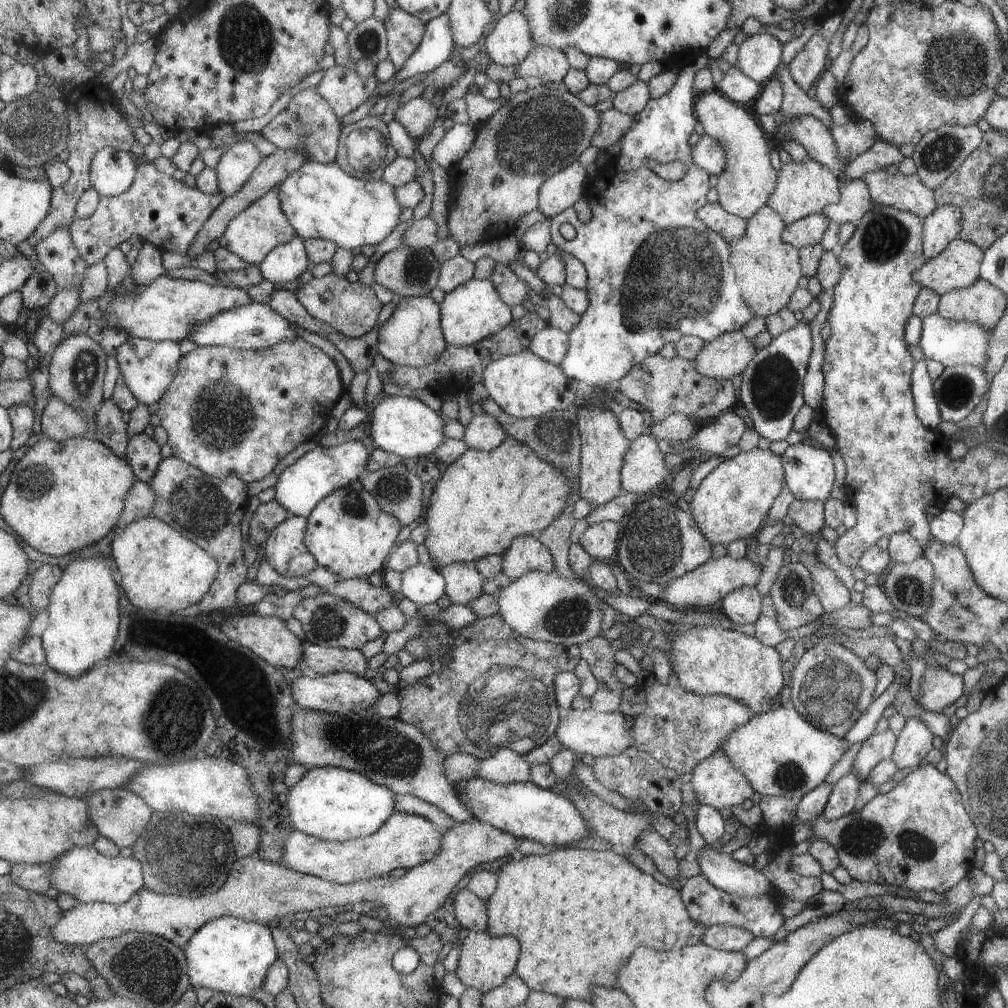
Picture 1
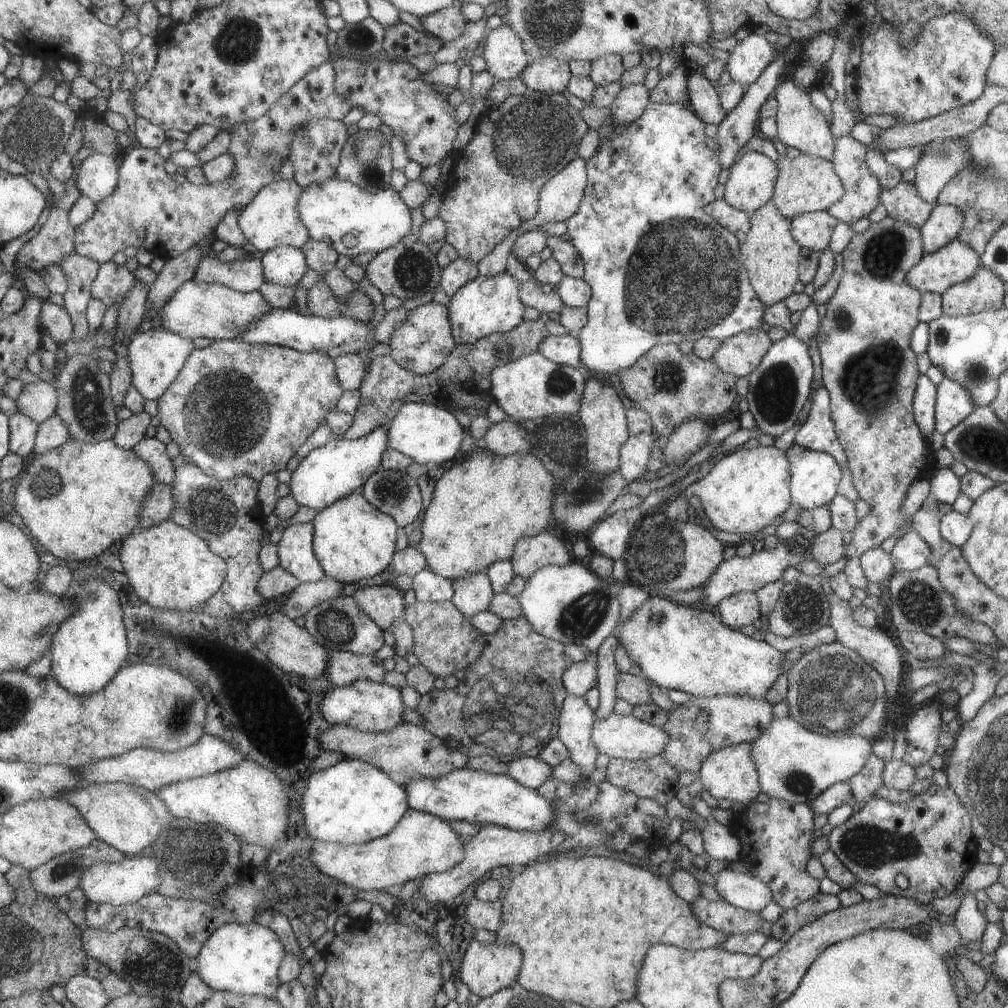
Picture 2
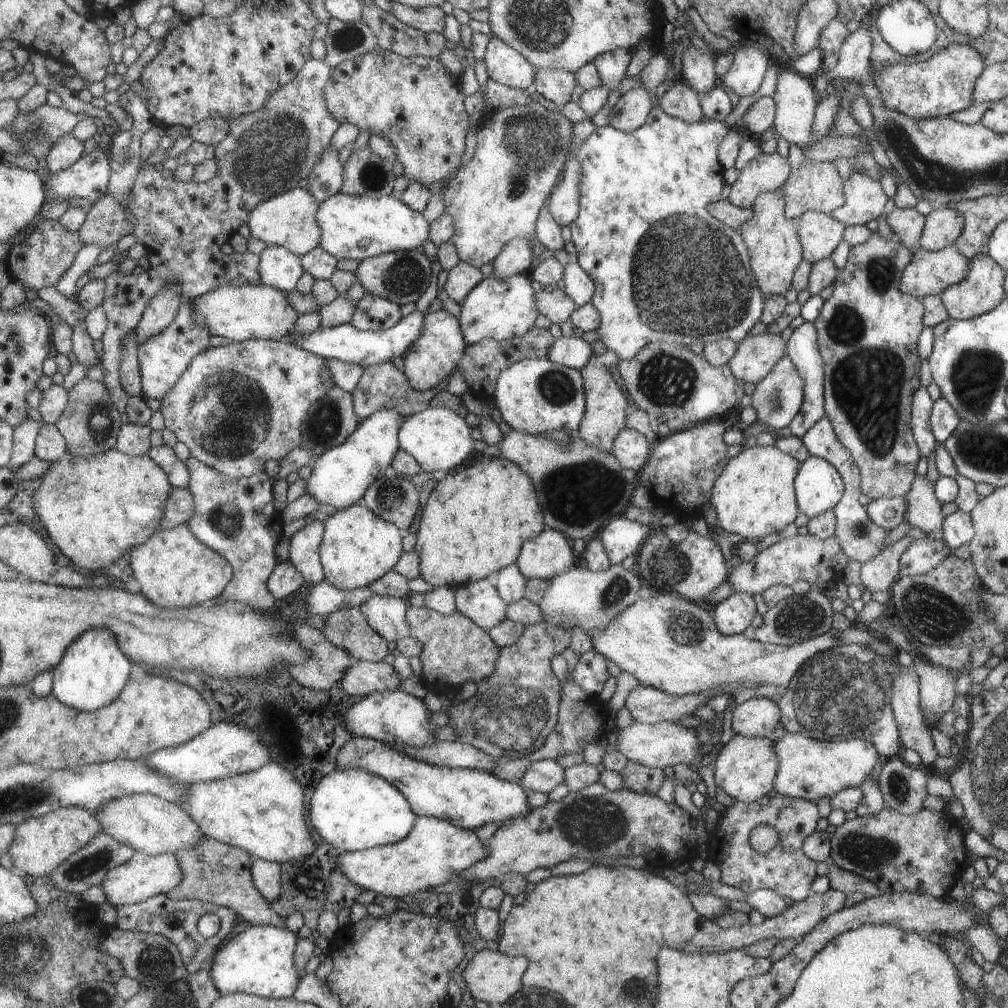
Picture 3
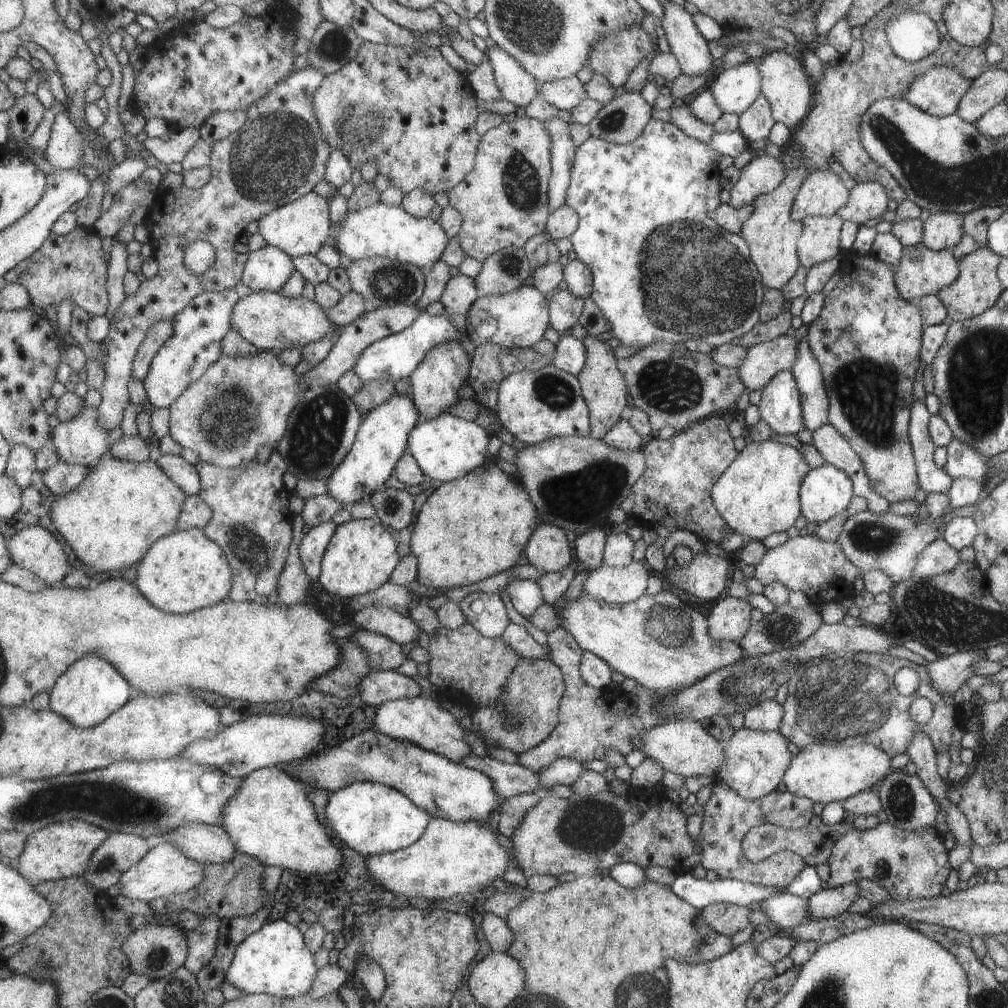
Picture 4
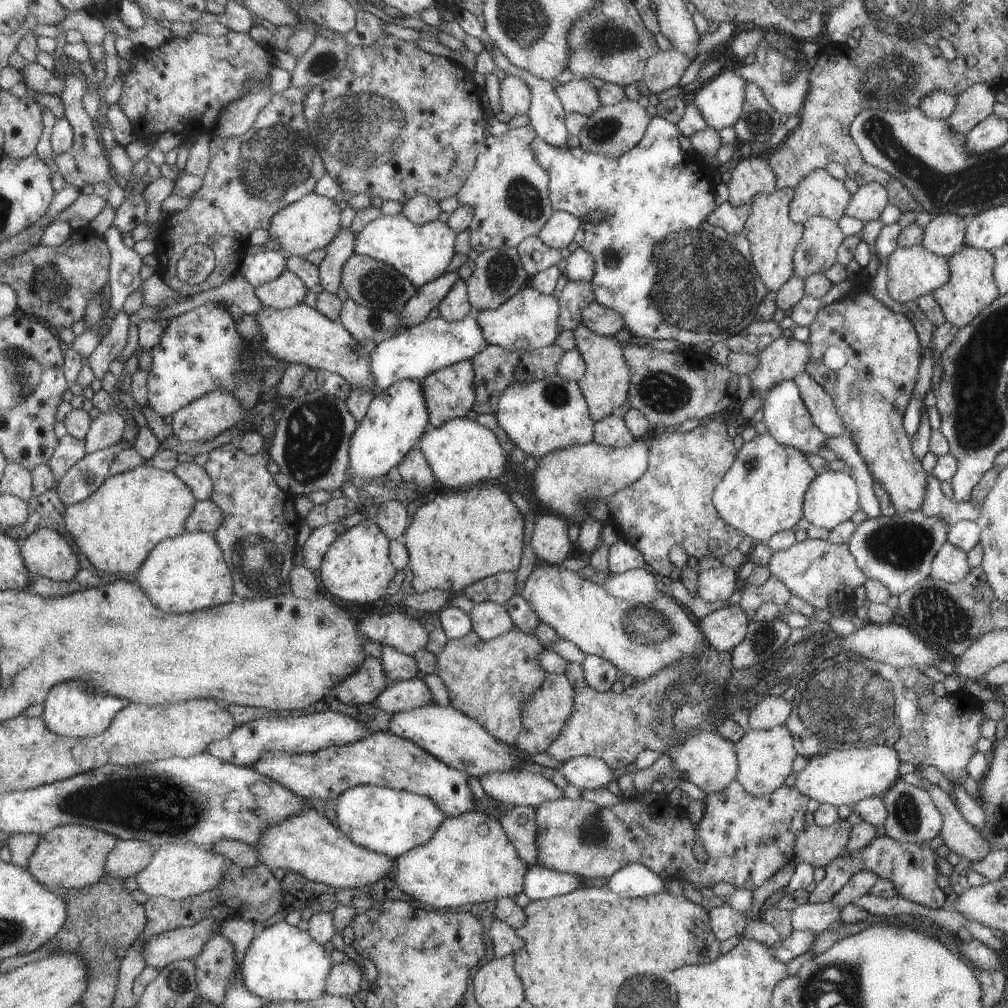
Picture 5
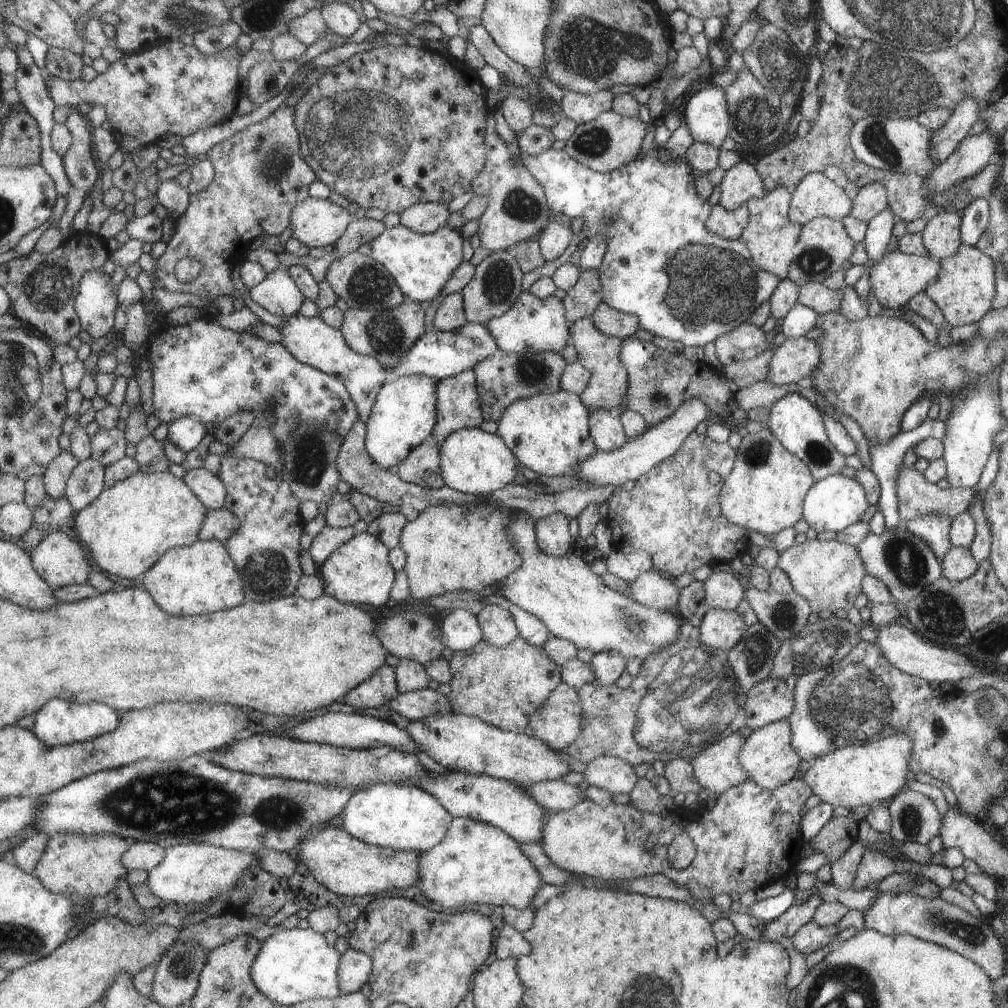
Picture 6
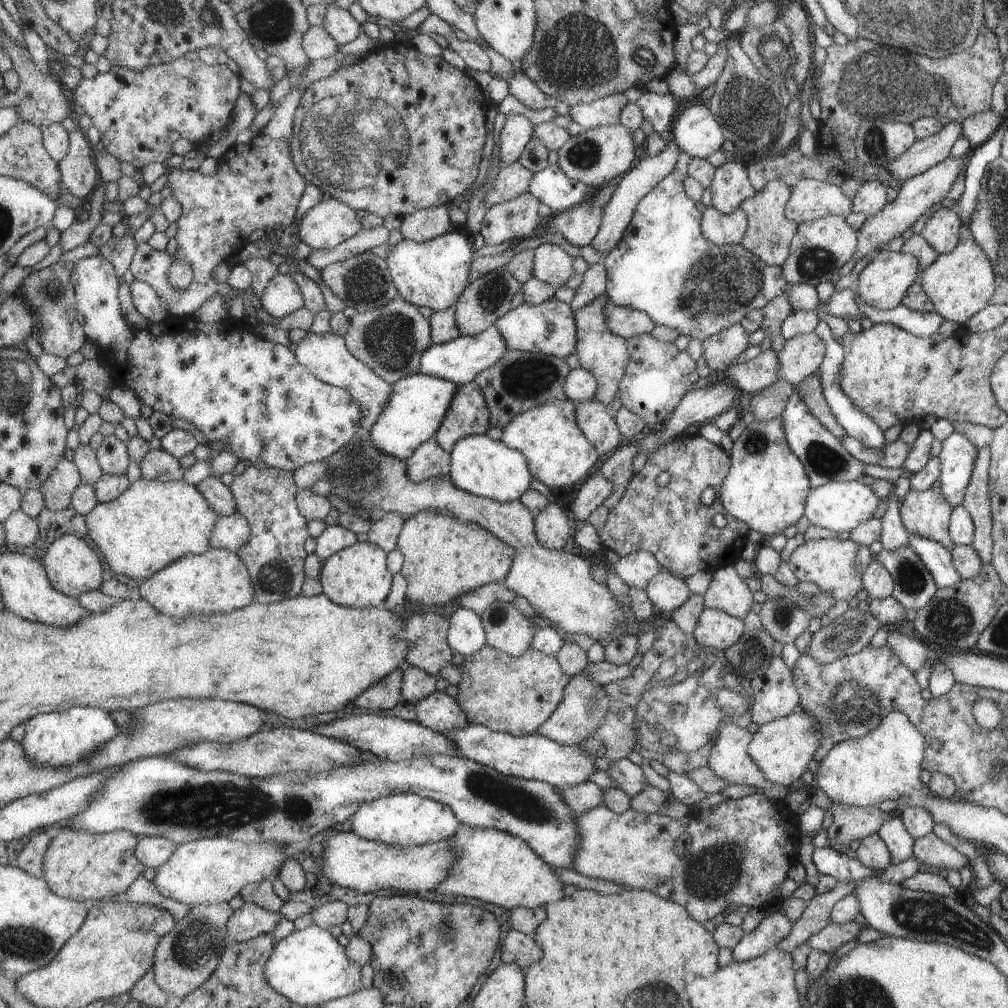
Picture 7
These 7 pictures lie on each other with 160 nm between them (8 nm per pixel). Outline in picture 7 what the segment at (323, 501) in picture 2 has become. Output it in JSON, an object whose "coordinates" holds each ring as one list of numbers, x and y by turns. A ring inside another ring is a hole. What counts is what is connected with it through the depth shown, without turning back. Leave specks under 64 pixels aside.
{"coordinates":[[421,372,402,376,392,384,392,394,388,396,384,410,366,432,369,434,369,440,381,449,381,452,404,461,421,443,433,438,439,430,456,390,457,385,453,381,441,377]]}

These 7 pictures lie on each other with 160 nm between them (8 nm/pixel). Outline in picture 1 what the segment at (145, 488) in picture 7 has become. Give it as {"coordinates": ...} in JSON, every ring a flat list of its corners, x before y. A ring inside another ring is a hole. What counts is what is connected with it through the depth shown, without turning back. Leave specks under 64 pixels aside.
{"coordinates":[[141,432,130,438,127,461,117,456,102,441,89,440,86,437,74,437,65,442,56,442,41,436,24,456,15,464,11,482,5,488,1,502,1,516,27,545,37,551,51,556,65,556,69,552,81,550,105,538,109,532,116,530,117,522,125,511,125,496,133,489,133,484,140,479,151,483,159,464,164,460,162,447,147,434]]}

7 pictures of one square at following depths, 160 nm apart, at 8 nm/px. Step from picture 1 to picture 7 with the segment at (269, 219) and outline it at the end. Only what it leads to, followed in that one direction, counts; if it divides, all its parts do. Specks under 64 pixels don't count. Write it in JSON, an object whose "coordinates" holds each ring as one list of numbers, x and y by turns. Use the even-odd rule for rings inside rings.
{"coordinates":[[336,198,316,204,298,228,301,241,311,249,336,247,360,231,355,210]]}

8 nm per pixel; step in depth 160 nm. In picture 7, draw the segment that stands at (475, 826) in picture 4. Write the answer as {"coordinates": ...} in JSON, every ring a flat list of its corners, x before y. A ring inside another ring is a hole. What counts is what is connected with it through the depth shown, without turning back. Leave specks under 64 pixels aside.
{"coordinates":[[460,823,449,840,458,857,452,871,434,888,439,894,470,896,509,910,515,907,532,909,563,897,564,884,557,878,556,870,537,856,521,837]]}

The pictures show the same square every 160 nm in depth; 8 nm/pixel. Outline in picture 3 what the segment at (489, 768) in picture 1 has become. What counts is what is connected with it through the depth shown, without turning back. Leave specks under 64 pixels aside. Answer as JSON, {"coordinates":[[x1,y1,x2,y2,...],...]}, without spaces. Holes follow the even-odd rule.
{"coordinates":[[539,759,533,761,518,784,525,791,533,791,541,794,550,794,551,790,564,782,564,768,553,759]]}

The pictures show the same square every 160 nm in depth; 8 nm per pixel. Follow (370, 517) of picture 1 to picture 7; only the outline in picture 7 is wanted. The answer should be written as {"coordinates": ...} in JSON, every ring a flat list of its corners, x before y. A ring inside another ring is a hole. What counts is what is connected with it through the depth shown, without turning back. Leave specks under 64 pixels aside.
{"coordinates":[[356,541,322,561,320,579,322,593,336,605,366,609,379,606,387,596,391,574,385,566,384,549,368,541]]}

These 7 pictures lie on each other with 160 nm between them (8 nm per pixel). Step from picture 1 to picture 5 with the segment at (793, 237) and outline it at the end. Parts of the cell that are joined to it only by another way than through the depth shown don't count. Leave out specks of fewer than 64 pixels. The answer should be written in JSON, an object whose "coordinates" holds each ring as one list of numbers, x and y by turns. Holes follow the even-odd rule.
{"coordinates":[[819,215,802,224,804,230,796,244,793,275,806,279,811,274,823,274,835,264,835,252,843,240,843,233,833,220]]}

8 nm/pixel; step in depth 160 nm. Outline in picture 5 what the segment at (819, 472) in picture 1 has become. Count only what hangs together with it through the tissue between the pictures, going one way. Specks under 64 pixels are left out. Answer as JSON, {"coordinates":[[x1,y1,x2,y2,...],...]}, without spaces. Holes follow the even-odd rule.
{"coordinates":[[807,373,797,375,793,382,808,410,813,424,830,438,849,436,829,395],[827,471,817,474,809,483,803,498,803,516,809,524,830,531,838,524,849,521,851,514,858,509,857,506,860,504,857,504,855,481,849,478,849,474,840,471]]}

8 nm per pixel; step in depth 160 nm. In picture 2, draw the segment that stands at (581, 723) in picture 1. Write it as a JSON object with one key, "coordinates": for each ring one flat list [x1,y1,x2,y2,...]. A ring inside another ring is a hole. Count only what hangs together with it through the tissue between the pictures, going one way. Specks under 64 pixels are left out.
{"coordinates":[[612,712,604,719,594,718,591,725,591,742,599,753,606,754,609,759,615,757,616,759,636,761,661,754,669,742,669,737,661,727,651,726,632,715,619,716]]}

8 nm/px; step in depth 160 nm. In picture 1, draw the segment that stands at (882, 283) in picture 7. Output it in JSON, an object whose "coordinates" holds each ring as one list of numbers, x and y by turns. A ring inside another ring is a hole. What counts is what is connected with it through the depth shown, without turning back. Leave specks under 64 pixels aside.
{"coordinates":[[957,237,939,255,927,258,927,262,913,272,913,281,916,281,920,287,929,288,939,296,953,290,967,288,978,280,978,269,982,256,983,250]]}

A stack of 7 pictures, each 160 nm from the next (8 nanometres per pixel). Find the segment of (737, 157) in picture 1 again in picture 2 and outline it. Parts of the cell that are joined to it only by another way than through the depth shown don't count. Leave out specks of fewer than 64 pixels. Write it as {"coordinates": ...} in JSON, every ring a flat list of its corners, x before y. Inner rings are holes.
{"coordinates":[[696,65,691,66,688,72,687,87,689,107,705,124,718,125,727,113,720,107,715,85],[758,152,743,153,739,160,729,166,729,175,723,188,723,200,728,201,733,208,752,213,762,204,771,200,775,190,775,182,779,169,768,156]]}

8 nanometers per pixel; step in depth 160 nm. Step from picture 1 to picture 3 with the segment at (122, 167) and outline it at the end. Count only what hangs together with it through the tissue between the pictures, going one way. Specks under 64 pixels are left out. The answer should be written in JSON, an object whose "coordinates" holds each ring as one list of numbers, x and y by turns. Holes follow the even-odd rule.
{"coordinates":[[86,153,73,166,58,173,51,170,42,175,48,196,53,200,87,198,92,202,101,200,108,192,111,178,111,162,107,153]]}

